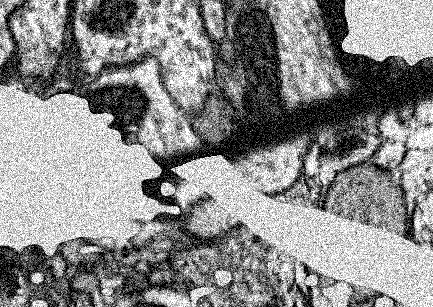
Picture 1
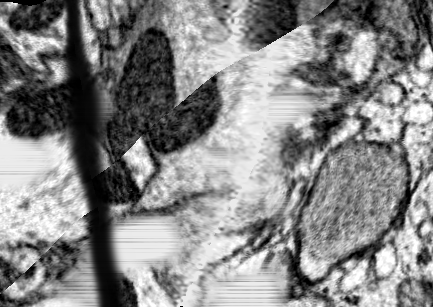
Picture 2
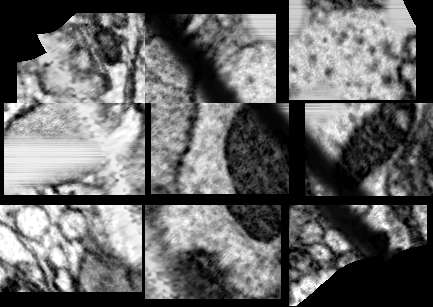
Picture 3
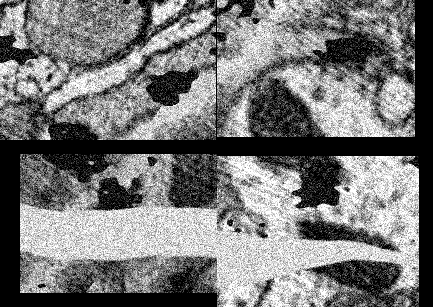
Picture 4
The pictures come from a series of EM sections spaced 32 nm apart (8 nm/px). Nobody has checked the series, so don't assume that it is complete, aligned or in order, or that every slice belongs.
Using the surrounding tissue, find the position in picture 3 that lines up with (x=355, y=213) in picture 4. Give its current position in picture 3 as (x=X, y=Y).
(x=350, y=109)

